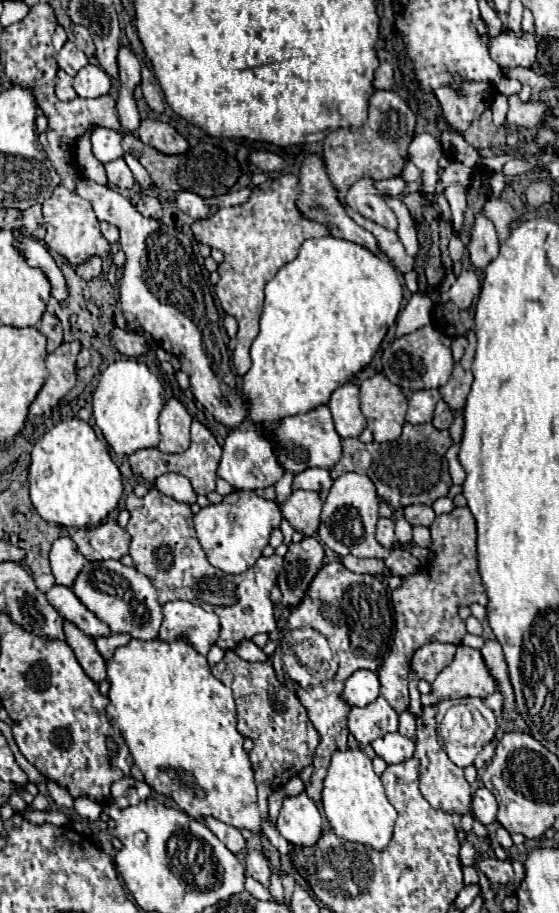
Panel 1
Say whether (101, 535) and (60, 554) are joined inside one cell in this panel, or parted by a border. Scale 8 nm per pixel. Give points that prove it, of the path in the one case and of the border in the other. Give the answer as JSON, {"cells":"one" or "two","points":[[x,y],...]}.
{"cells":"two","points":[[70,533],[72,540],[74,540],[76,546],[78,547],[78,550],[82,552],[84,558],[86,558],[87,561]]}

